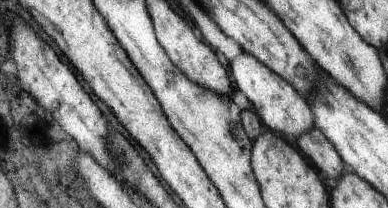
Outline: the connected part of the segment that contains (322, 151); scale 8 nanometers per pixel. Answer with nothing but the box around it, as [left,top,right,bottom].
[293,129,347,180]

